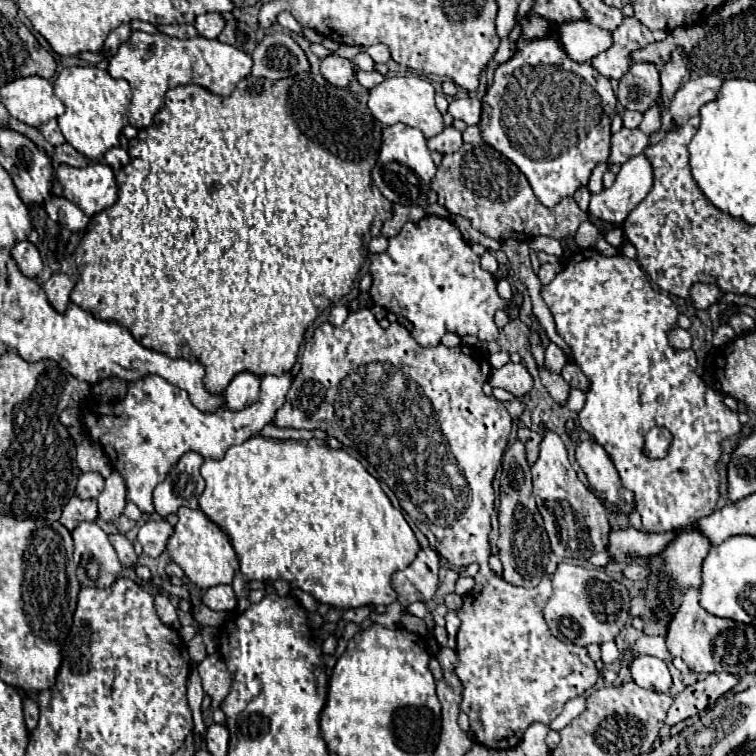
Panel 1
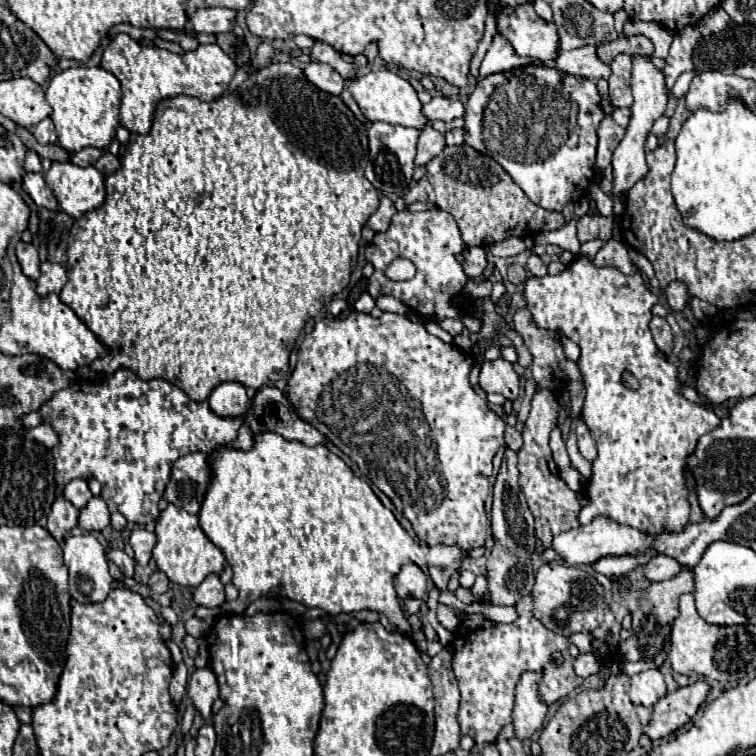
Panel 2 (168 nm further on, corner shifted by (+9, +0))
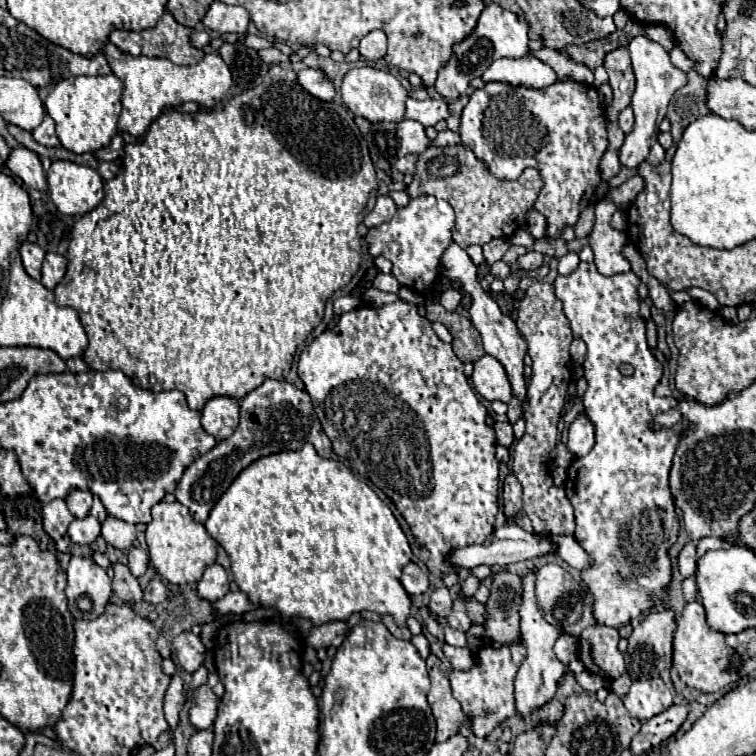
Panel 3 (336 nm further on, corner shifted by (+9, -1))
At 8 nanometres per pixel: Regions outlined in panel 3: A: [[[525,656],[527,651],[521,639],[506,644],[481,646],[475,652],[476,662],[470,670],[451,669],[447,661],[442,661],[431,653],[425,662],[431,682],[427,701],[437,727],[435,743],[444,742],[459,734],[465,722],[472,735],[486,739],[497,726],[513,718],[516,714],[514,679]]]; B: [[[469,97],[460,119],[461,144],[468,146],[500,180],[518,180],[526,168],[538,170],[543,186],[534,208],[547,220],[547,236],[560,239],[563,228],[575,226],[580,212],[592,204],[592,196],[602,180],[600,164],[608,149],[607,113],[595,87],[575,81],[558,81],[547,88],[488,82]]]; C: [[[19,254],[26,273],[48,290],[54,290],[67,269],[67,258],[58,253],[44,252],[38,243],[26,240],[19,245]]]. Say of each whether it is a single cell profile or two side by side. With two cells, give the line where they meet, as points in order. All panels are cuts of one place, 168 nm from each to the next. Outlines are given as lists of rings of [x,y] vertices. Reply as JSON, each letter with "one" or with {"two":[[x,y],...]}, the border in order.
{"A":{"two":[[451,669],[448,674],[451,694],[460,704],[466,721]]},"B":"one","C":{"two":[[47,253],[40,268],[40,280]]}}

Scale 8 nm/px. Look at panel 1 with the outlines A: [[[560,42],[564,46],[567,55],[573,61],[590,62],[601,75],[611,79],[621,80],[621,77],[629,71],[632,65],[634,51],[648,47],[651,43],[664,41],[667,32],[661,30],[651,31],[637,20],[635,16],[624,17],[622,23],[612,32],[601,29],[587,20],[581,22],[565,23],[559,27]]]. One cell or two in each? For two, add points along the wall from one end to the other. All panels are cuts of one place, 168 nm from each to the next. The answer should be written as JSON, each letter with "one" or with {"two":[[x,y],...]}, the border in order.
{"A":{"two":[[612,32],[612,44],[594,56],[590,61]]}}

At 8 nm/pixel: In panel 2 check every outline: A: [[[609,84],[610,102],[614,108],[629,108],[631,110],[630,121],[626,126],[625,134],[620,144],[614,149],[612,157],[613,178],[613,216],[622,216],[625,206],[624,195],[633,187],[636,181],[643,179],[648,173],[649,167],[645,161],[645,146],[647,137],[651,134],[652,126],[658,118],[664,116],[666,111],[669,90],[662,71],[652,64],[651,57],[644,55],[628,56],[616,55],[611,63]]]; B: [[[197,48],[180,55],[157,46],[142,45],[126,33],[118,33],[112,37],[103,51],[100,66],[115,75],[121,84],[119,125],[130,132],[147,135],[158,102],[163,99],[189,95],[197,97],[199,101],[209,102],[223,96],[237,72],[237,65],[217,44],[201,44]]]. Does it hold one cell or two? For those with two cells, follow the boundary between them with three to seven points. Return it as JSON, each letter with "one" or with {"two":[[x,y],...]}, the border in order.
{"A":{"two":[[631,56],[630,88],[632,102],[629,108]]},"B":"one"}

